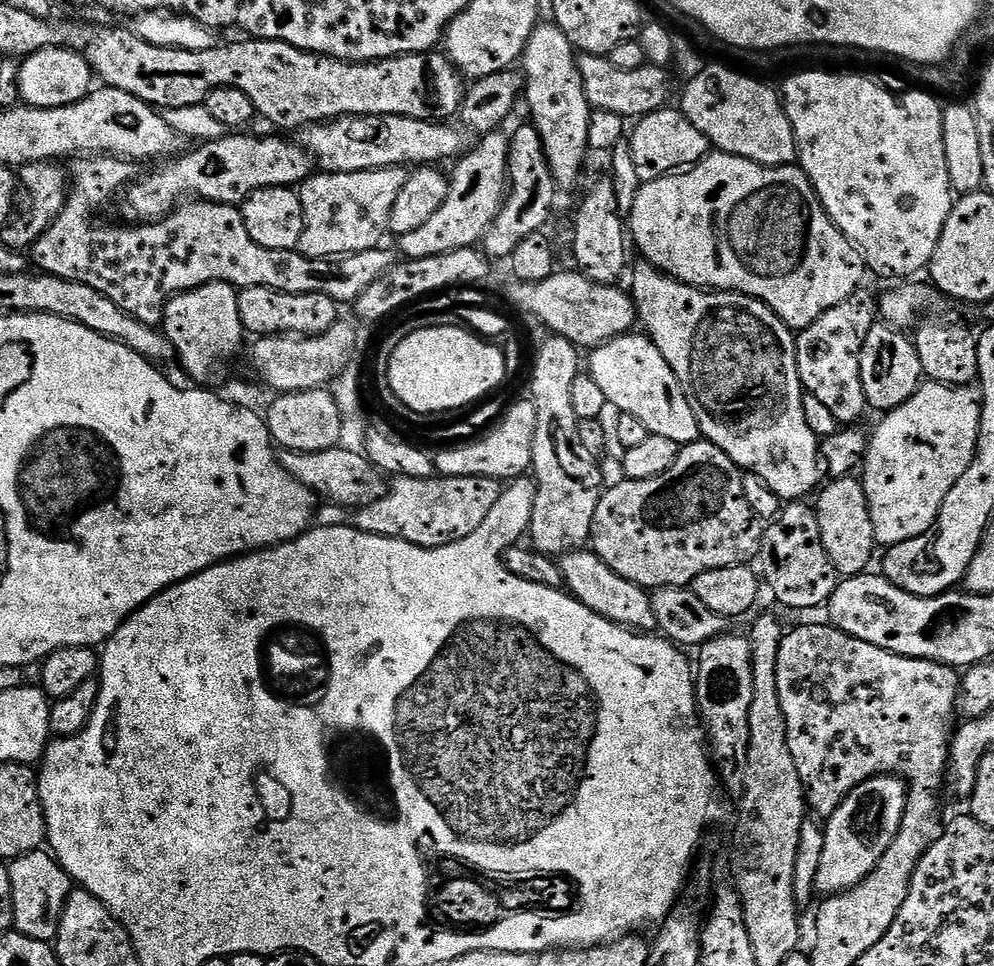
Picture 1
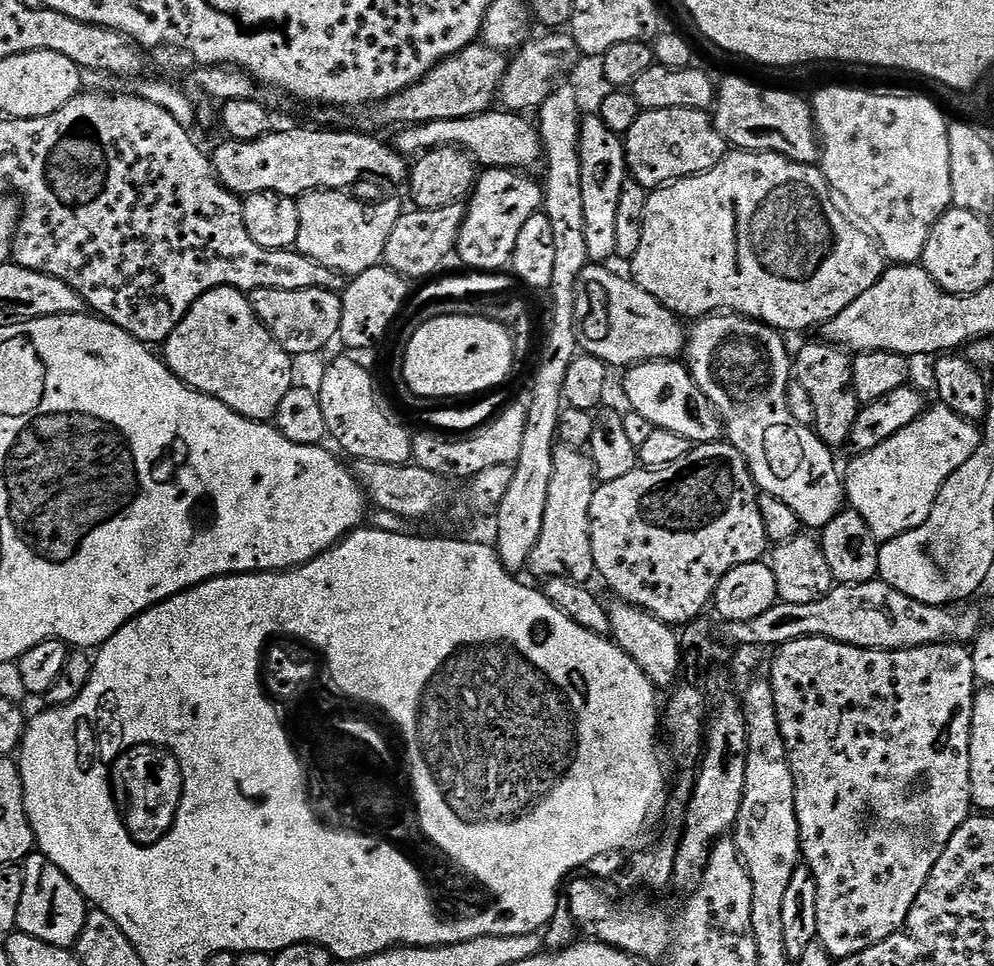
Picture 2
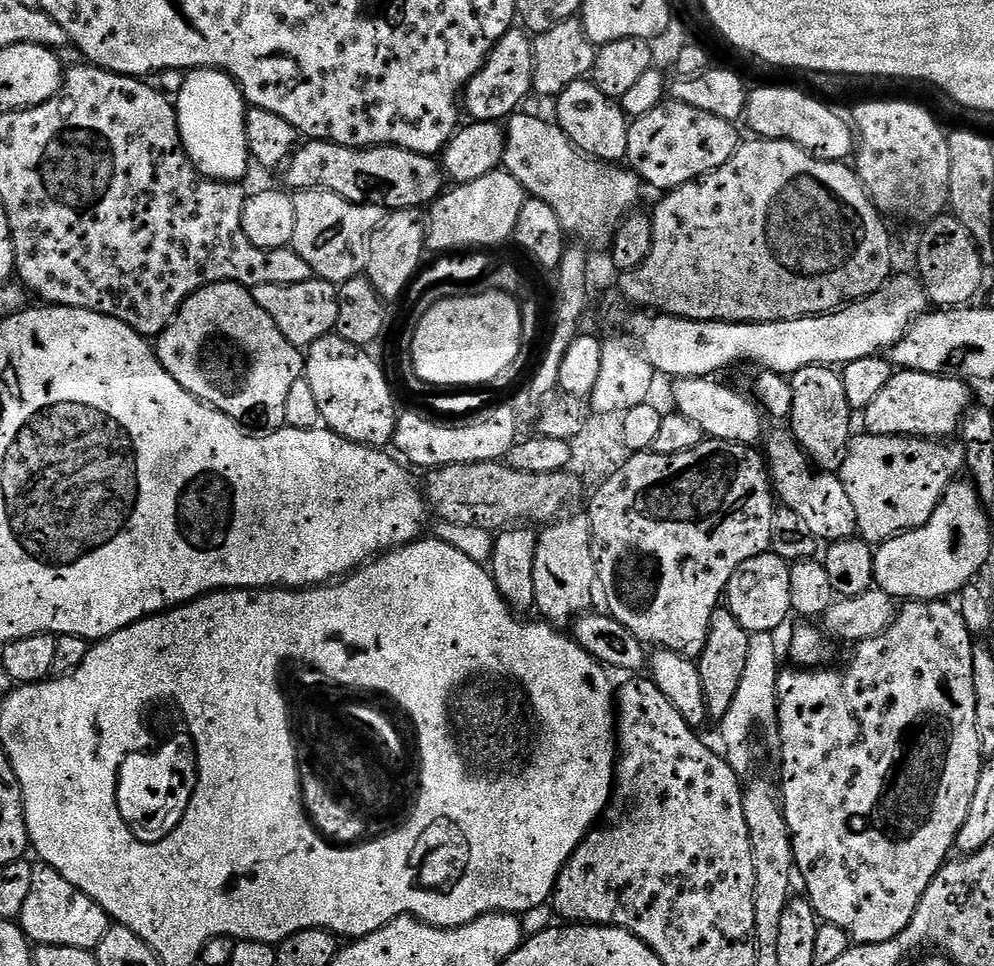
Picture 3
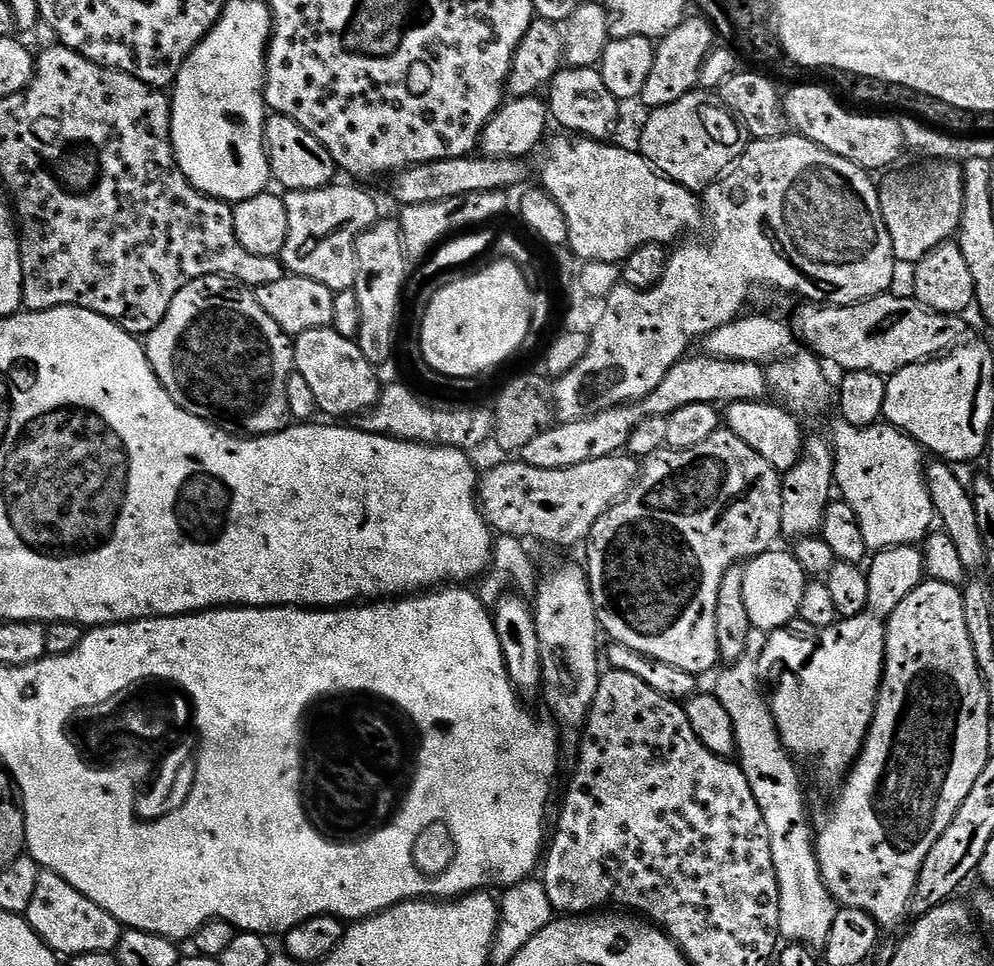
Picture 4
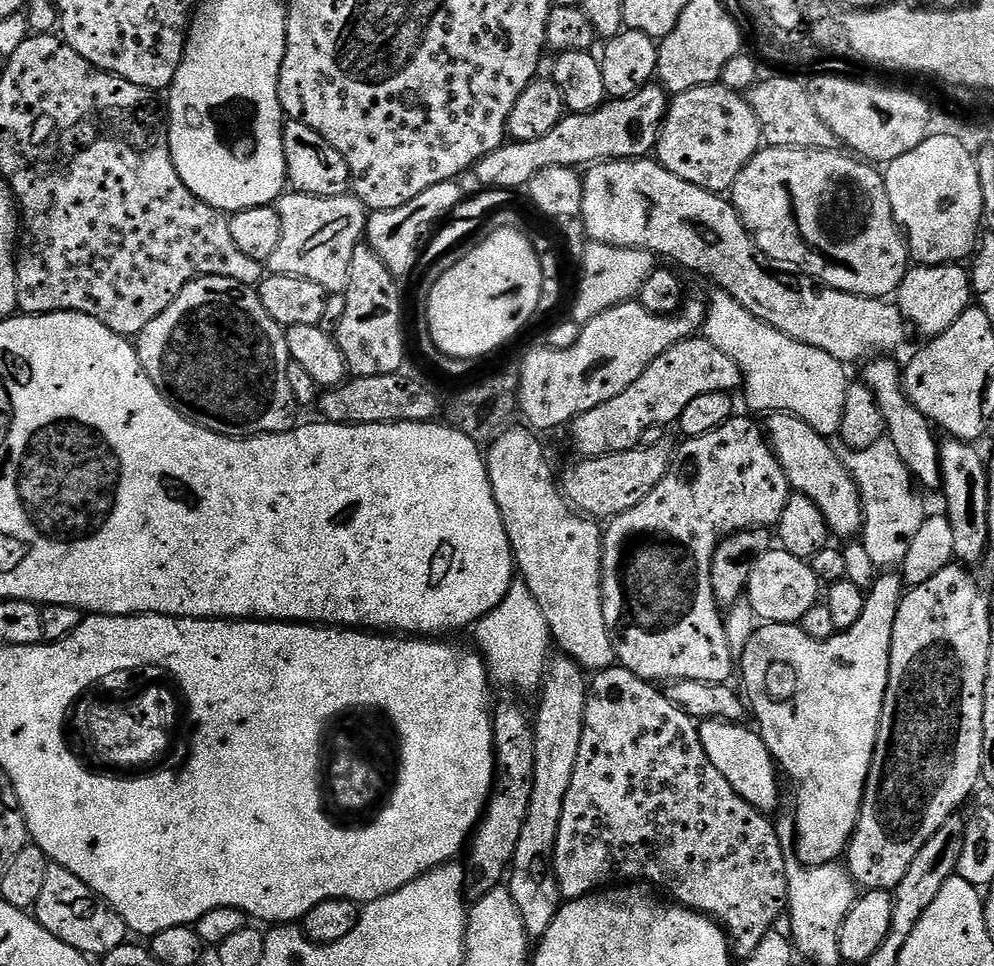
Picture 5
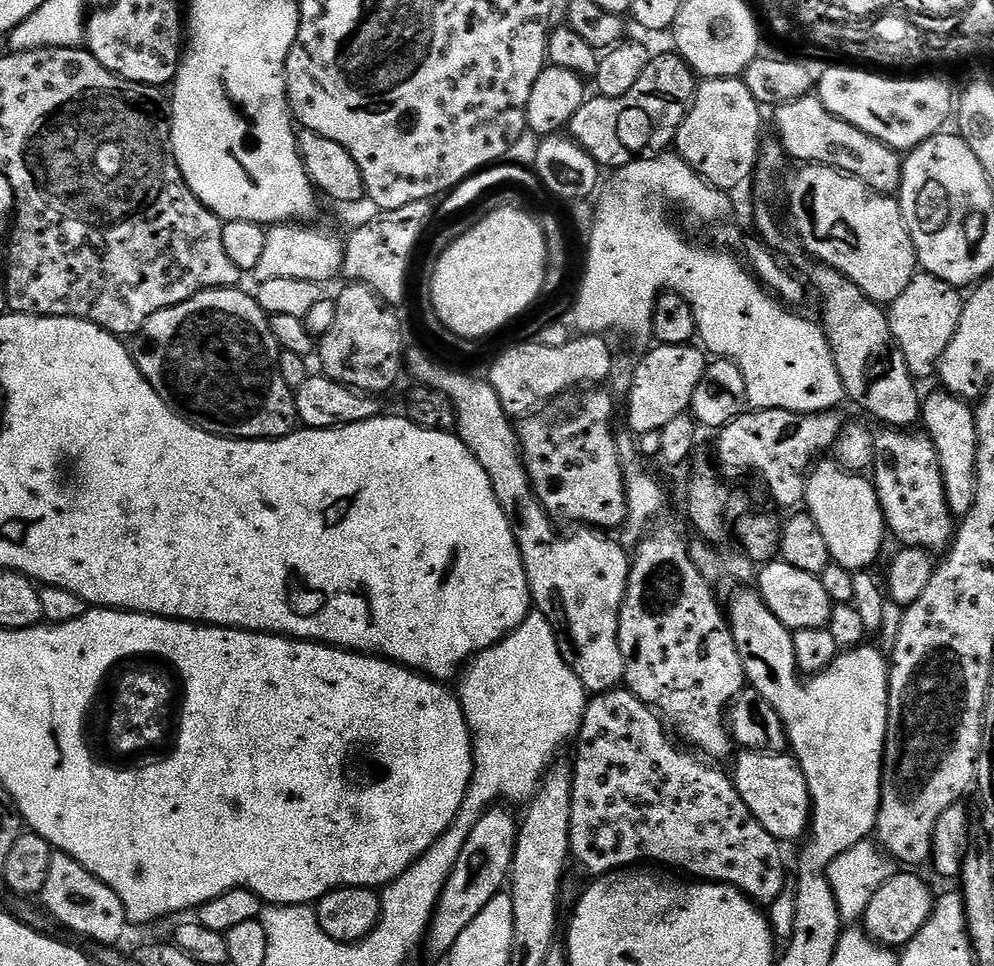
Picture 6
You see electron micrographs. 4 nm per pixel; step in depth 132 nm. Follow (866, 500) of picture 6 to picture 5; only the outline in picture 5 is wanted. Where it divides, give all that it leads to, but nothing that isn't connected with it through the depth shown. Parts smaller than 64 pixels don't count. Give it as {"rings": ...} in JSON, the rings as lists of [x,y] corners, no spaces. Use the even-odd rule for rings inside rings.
{"rings":[[[786,412],[771,413],[767,420],[768,444],[786,474],[791,491],[810,498],[810,502],[814,502],[814,506],[822,510],[822,518],[826,518],[826,526],[833,537],[859,537],[864,526],[862,498],[854,478],[848,473],[841,453],[832,449],[833,441],[818,434],[818,430],[802,422],[802,418],[790,416]]]}

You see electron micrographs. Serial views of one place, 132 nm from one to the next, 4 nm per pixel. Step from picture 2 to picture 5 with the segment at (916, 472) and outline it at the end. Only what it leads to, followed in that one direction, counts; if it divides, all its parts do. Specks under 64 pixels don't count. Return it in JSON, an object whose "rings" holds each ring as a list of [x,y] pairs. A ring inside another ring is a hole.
{"rings":[[[887,438],[874,442],[874,446],[868,446],[866,450],[845,451],[842,459],[862,498],[862,542],[866,546],[866,551],[870,553],[877,569],[895,569],[909,553],[910,546],[913,545],[914,538],[917,537],[926,517],[924,504],[916,497],[917,489],[914,487],[913,478],[906,470],[902,458],[898,458],[898,449],[895,448],[894,442]]]}

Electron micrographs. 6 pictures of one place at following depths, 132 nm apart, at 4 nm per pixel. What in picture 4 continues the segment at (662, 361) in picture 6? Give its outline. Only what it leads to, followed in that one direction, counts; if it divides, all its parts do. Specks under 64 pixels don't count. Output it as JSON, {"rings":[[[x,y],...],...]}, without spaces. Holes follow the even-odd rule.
{"rings":[[[707,354],[689,355],[680,360],[658,382],[658,386],[642,400],[630,404],[619,404],[617,408],[607,408],[585,420],[565,420],[553,423],[538,438],[526,442],[524,449],[518,454],[523,463],[534,466],[538,470],[562,470],[566,466],[582,466],[582,462],[590,462],[594,458],[606,458],[617,455],[627,449],[630,434],[634,426],[647,416],[666,416],[682,406],[690,406],[690,402],[706,402],[717,406],[737,404],[737,402],[763,401],[769,395],[767,371],[754,362],[741,360],[719,360],[717,356]]]}

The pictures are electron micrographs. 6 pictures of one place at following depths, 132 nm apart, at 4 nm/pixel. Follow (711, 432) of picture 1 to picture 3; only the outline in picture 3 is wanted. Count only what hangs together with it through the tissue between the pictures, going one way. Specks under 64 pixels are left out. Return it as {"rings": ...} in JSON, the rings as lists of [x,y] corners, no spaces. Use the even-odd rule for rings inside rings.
{"rings":[[[784,426],[777,428],[780,428],[777,432],[769,431],[766,436],[766,463],[779,503],[794,510],[794,514],[806,522],[810,534],[814,534],[821,542],[853,539],[858,532],[858,514],[854,514],[854,502],[850,502],[850,494],[846,494],[846,486],[839,475],[814,470],[812,461],[791,431]]]}

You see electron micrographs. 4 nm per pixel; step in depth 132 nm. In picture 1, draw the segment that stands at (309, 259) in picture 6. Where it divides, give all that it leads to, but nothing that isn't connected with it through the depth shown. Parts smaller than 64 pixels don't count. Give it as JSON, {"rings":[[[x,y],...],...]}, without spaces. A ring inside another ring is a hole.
{"rings":[[[375,168],[369,172],[320,172],[313,174],[299,185],[302,214],[304,215],[304,229],[298,250],[302,255],[310,258],[330,258],[331,256],[345,256],[362,250],[381,247],[383,236],[388,232],[390,210],[394,210],[394,202],[402,186],[406,186],[409,169]]]}

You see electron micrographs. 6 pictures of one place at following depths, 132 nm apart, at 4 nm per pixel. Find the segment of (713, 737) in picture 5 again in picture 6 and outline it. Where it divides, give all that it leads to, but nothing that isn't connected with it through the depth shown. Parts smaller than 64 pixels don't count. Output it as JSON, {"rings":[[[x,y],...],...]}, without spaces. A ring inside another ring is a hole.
{"rings":[[[747,750],[739,754],[740,757],[739,755],[735,757],[737,760],[734,783],[742,802],[746,802],[750,814],[754,814],[754,818],[758,818],[762,826],[766,826],[766,830],[775,840],[803,841],[810,828],[812,799],[808,794],[806,778],[799,764],[788,754]]]}

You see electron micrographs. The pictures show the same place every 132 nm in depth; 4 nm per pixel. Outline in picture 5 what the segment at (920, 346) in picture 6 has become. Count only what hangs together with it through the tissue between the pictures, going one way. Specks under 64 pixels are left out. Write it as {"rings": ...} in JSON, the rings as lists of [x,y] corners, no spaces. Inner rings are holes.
{"rings":[[[959,263],[912,266],[896,289],[894,300],[901,314],[924,338],[940,336],[950,330],[950,326],[954,326],[954,322],[958,322],[958,318],[962,318],[964,311],[973,303],[972,278],[969,269],[962,267]]]}

